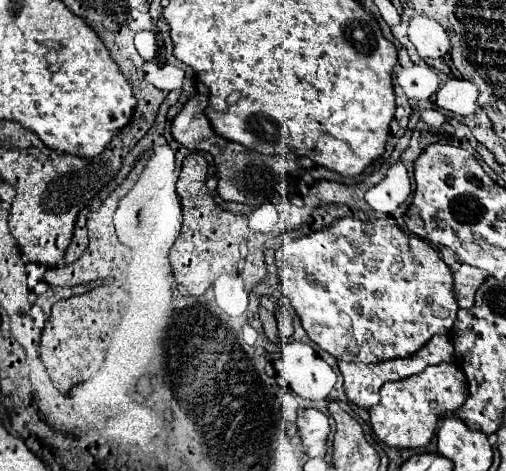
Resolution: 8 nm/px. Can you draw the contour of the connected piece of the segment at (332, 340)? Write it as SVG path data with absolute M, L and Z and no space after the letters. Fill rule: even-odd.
M341 218L325 230L279 244L275 252L281 292L291 300L309 338L337 360L383 362L405 358L427 344L435 334L447 334L457 318L453 278L439 252L425 240L399 228L393 218Z

